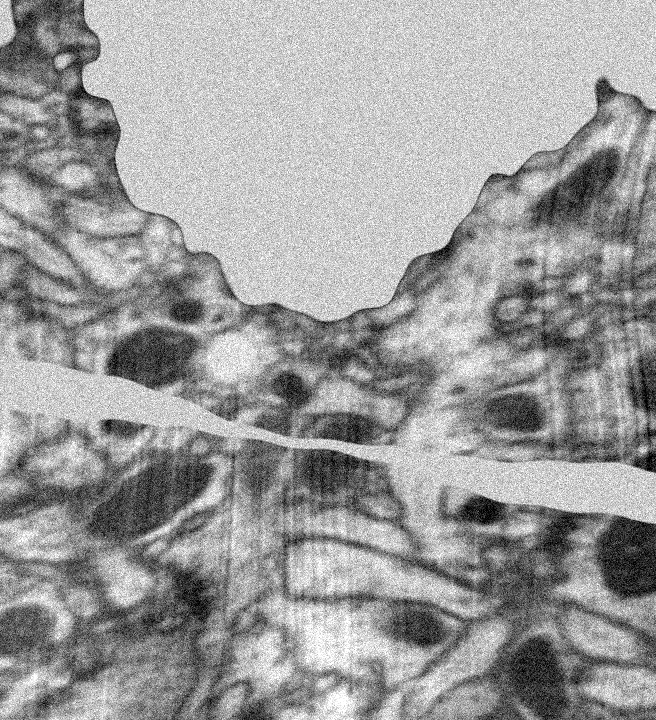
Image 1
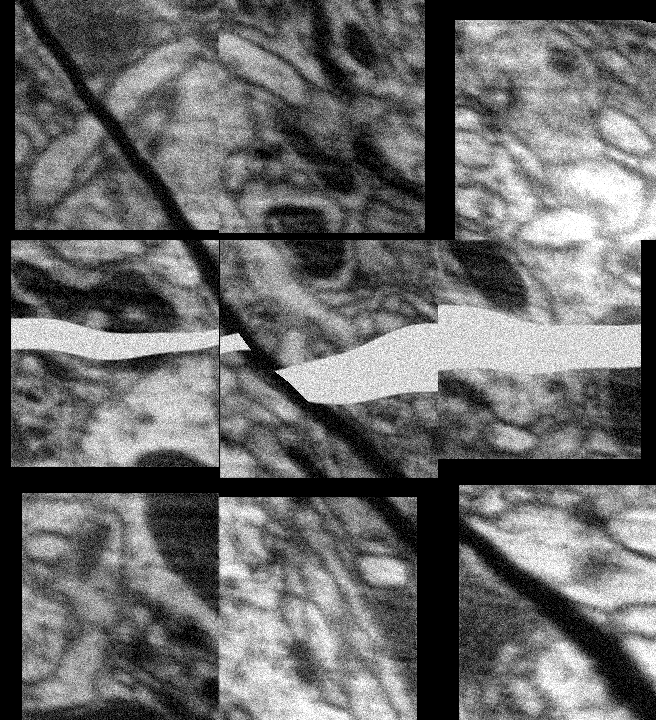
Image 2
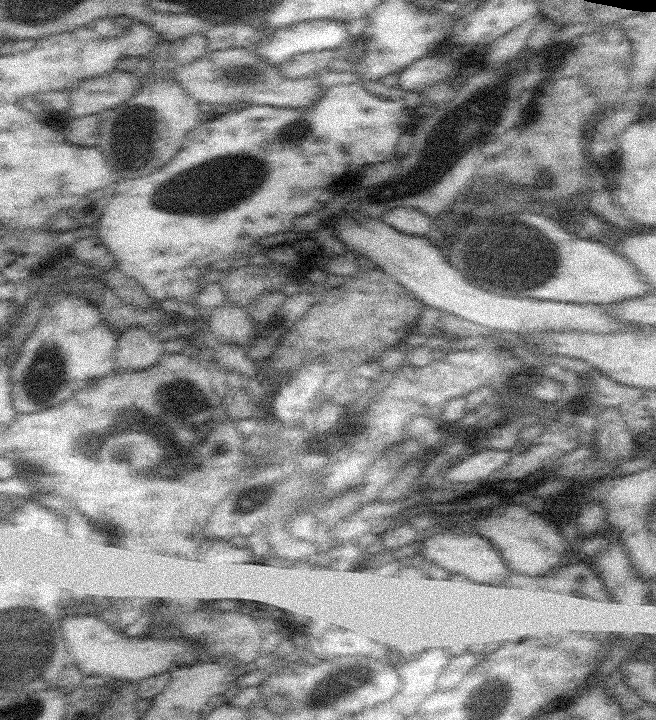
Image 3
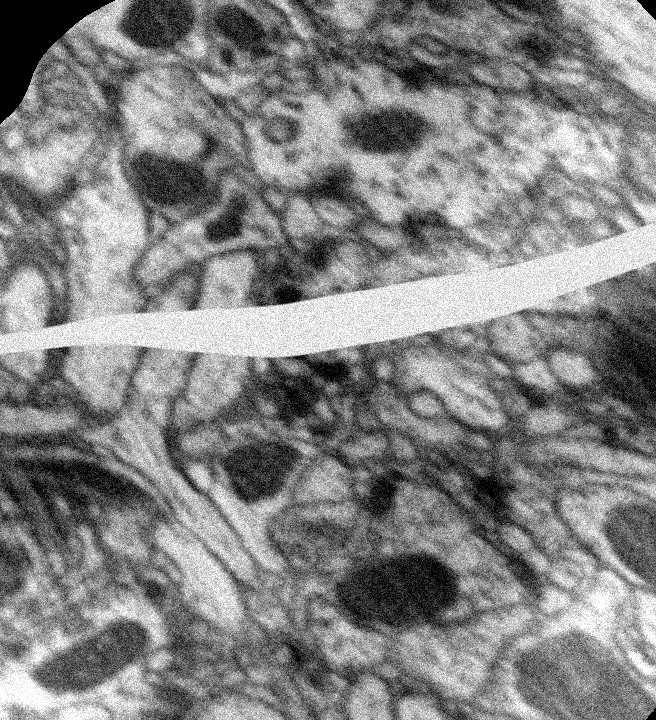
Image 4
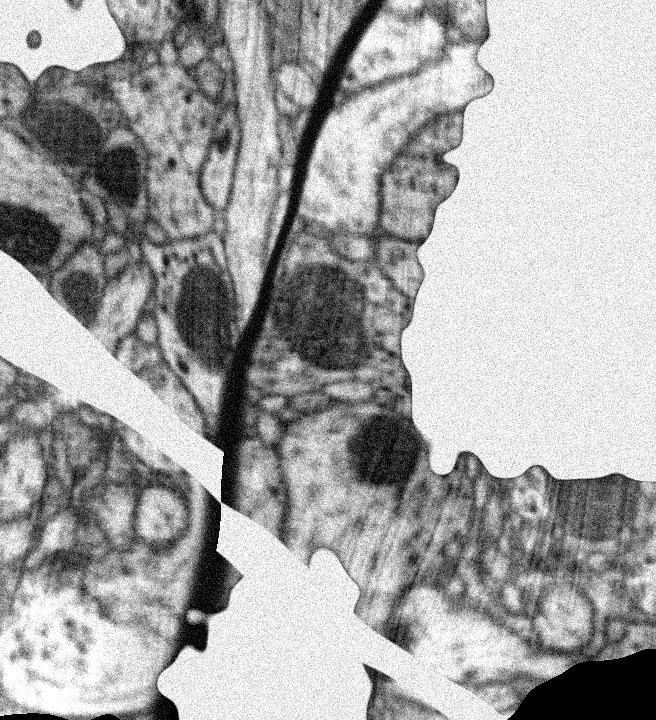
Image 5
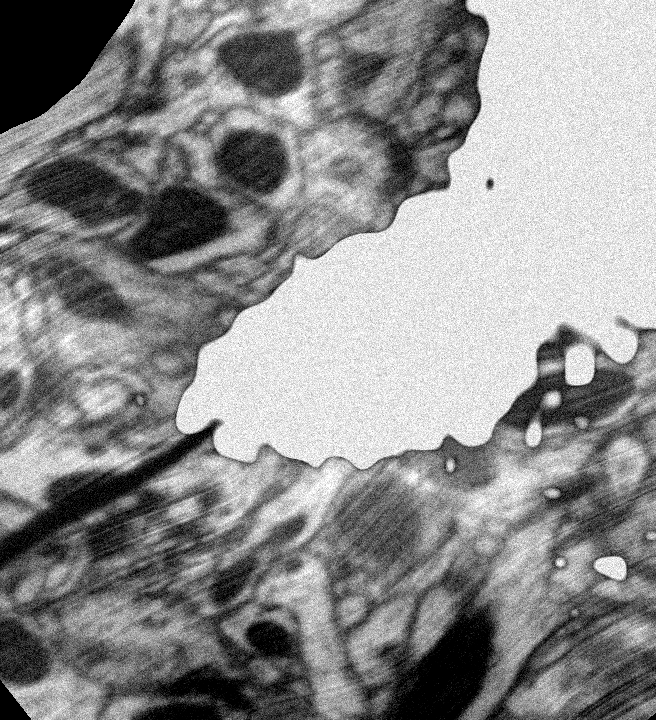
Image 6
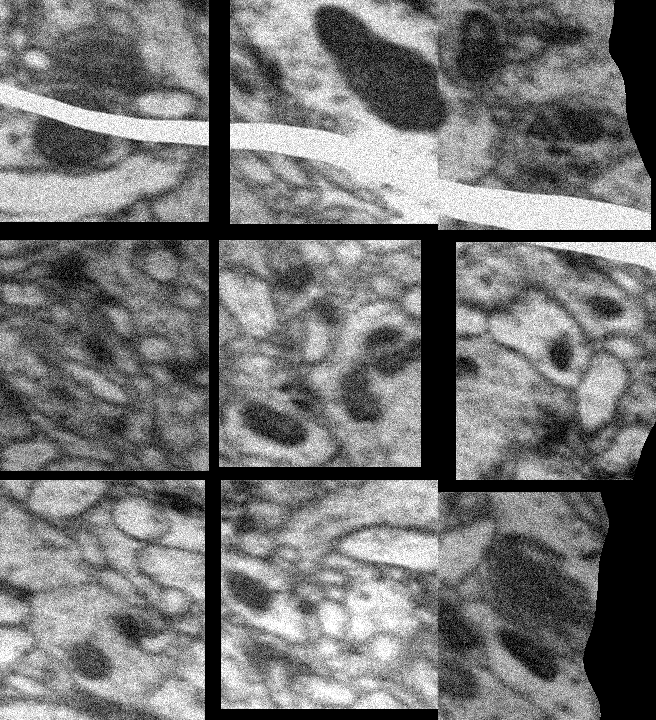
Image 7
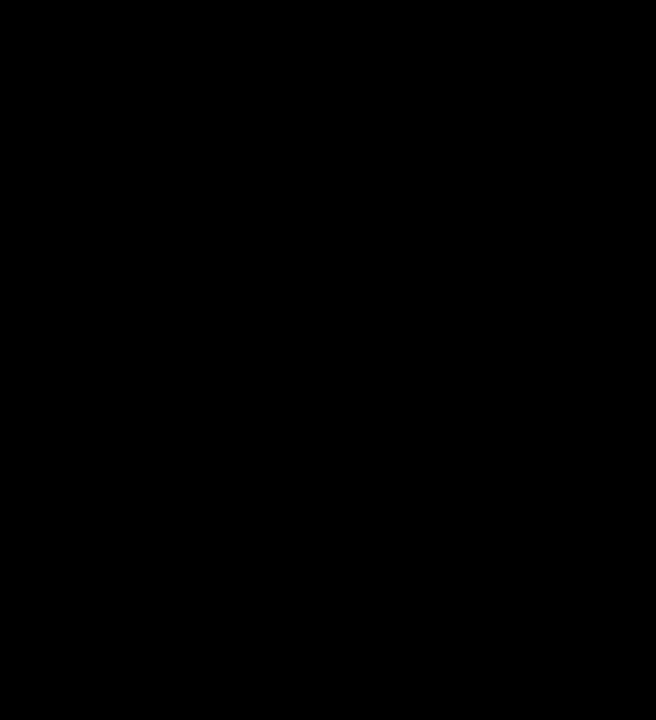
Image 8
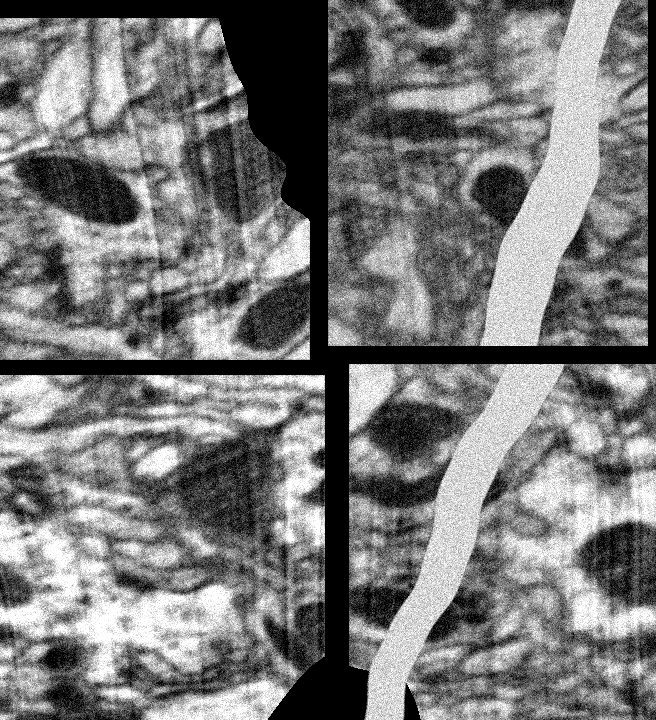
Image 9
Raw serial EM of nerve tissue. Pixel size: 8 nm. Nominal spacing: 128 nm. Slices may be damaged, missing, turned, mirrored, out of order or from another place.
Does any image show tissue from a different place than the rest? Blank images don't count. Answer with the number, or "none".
5

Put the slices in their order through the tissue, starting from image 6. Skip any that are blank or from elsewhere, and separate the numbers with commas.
6, 1, 4, 9, 2, 7, 3

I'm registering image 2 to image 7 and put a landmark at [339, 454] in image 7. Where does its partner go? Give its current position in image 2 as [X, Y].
[235, 175]

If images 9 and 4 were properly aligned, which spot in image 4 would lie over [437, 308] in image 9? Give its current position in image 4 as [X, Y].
[213, 285]

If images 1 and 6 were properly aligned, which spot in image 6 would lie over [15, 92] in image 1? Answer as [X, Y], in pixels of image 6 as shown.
[419, 81]

